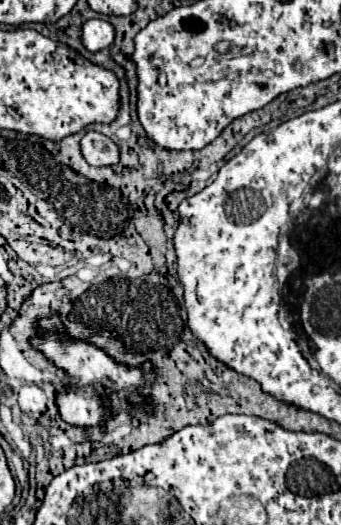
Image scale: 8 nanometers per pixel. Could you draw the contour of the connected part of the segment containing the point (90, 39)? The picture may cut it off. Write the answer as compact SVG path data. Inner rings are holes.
M90 19L82 27L82 43L88 51L100 51L114 41L114 25L102 19Z

